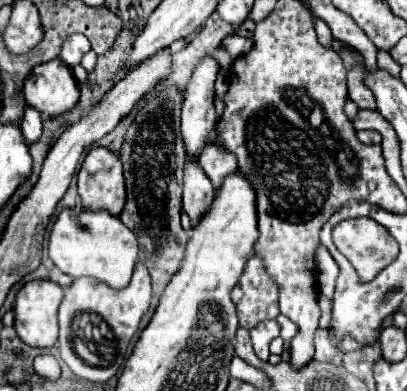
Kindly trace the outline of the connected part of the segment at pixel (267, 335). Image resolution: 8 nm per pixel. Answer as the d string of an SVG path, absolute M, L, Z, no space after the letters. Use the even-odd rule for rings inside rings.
M260 321L260 325L252 327L250 329L250 335L252 335L252 345L254 345L254 351L256 355L262 359L262 361L268 361L268 345L270 341L280 333L280 325L276 321Z

